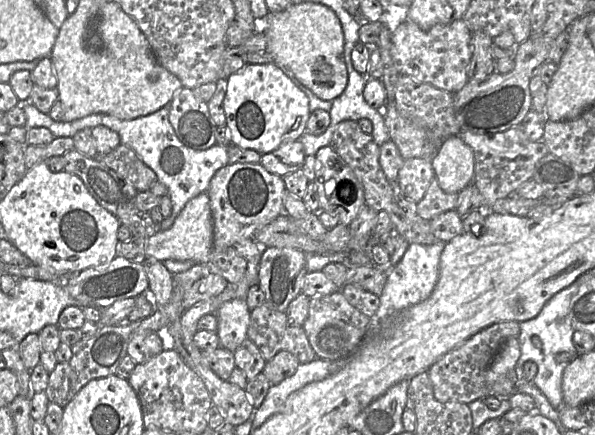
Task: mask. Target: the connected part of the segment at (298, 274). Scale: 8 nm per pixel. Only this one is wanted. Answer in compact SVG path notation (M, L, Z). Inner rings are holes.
M262 248L262 255L258 268L258 285L264 292L267 305L277 311L285 313L289 304L302 293L307 256L299 249L293 248Z

